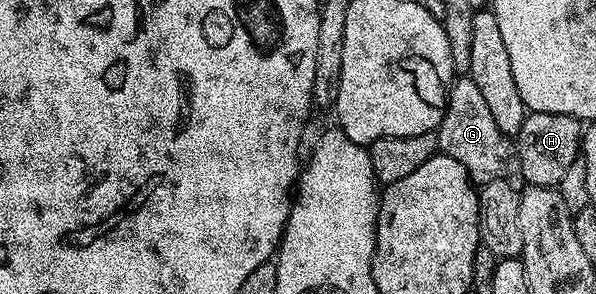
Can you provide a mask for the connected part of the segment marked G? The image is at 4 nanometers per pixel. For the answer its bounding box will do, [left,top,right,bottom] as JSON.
[437,78,519,186]

